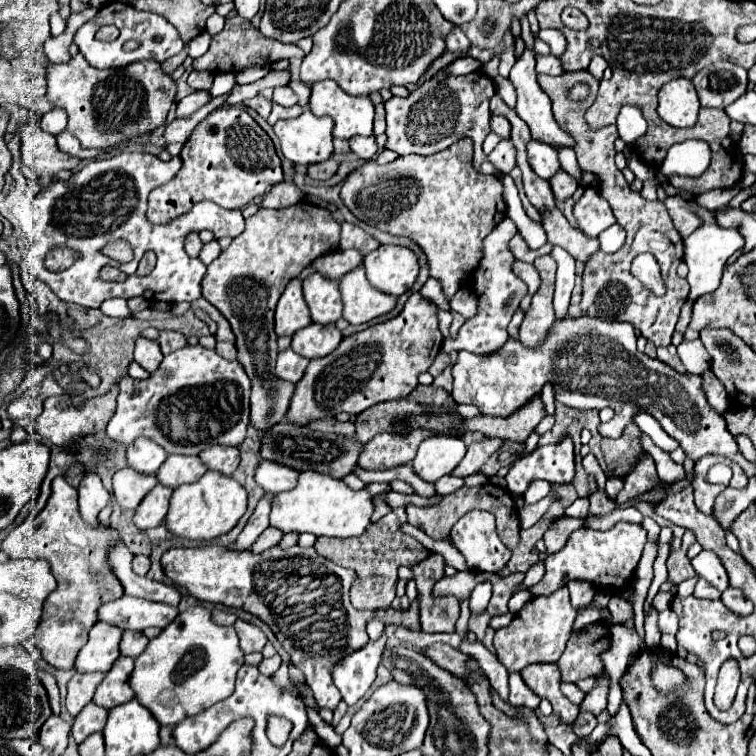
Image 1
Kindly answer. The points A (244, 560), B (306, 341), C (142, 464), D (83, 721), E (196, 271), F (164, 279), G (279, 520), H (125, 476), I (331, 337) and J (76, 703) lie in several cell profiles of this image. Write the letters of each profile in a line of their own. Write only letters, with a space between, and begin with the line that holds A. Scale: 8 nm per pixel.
A
B I
C
D
E F
G
H
J

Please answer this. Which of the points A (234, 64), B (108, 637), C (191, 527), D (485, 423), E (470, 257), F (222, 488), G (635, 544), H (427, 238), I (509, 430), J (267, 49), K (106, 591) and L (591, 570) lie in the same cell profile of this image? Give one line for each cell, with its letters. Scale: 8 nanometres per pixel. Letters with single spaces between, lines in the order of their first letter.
A J
B
C F
D I
E H
G L
K

